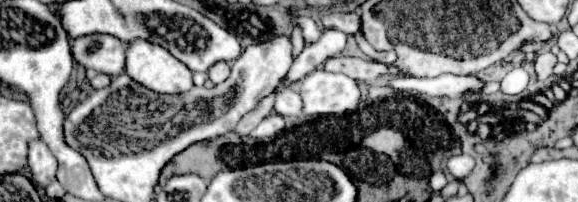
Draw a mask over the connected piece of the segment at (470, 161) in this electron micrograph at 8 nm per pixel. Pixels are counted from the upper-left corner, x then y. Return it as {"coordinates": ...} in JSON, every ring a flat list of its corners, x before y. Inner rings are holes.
{"coordinates":[[457,155,457,157,451,157,451,159,447,161,447,167,449,167,449,171,451,171,457,179,465,179,465,177,473,171,475,159,473,159,471,155]]}

